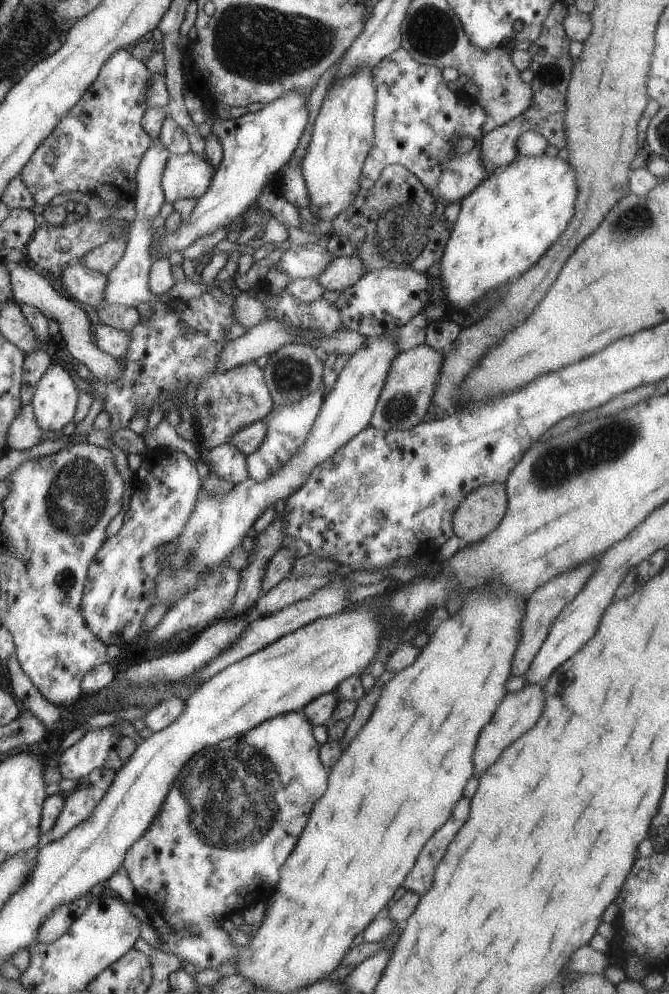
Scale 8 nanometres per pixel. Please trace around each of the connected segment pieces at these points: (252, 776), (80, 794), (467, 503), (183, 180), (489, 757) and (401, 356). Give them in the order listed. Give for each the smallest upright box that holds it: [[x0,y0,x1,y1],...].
[[122,711,328,975],[47,783,104,840],[451,484,507,545],[160,151,213,202],[473,684,543,776],[368,342,443,431]]

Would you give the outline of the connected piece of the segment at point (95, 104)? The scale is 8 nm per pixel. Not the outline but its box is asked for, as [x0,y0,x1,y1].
[19,48,152,208]

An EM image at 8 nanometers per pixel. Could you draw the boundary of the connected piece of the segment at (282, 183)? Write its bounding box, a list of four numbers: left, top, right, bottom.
[273,160,309,210]

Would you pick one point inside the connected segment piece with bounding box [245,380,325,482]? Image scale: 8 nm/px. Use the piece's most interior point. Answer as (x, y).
(286, 426)

